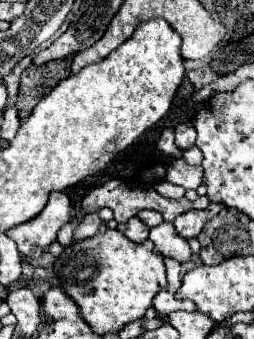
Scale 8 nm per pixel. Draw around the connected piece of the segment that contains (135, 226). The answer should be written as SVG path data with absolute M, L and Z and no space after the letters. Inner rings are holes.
M132 217L130 221L126 223L118 223L118 231L124 233L130 241L134 243L142 243L148 239L148 233L150 233L150 227L146 223L142 223L138 217Z

